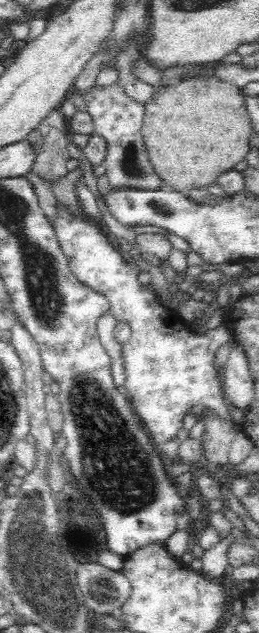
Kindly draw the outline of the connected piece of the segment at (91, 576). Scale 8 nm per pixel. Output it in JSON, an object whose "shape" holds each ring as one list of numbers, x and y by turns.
{"shape":[[99,562,80,564,77,569,77,582,91,613,97,611,97,613,105,613,104,616,111,615,113,611,119,613,120,607,128,599,131,592,130,583,123,573,109,570,100,565]]}

